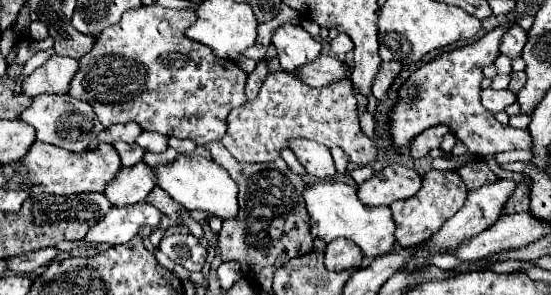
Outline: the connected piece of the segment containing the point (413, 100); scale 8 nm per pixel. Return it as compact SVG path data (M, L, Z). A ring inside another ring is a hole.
M509 25L497 27L495 31L487 33L471 45L435 57L431 63L425 63L409 79L405 79L405 83L399 89L399 101L391 113L391 135L395 147L403 147L421 131L445 123L457 133L457 137L469 147L469 151L477 155L495 155L511 149L531 149L529 129L513 129L509 125L503 127L493 117L493 113L483 109L479 103L479 83L483 79L481 69L495 61L499 53L501 35L507 27Z

